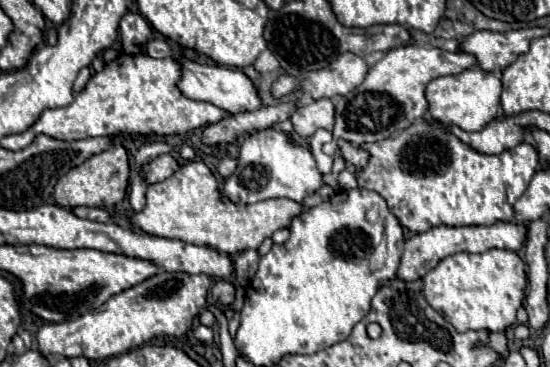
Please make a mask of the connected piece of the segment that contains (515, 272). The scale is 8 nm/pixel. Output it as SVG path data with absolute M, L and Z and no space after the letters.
M491 248L483 254L457 252L443 258L423 278L423 294L427 302L449 322L457 332L489 330L505 332L515 324L515 312L525 300L527 274L525 262L513 250Z

